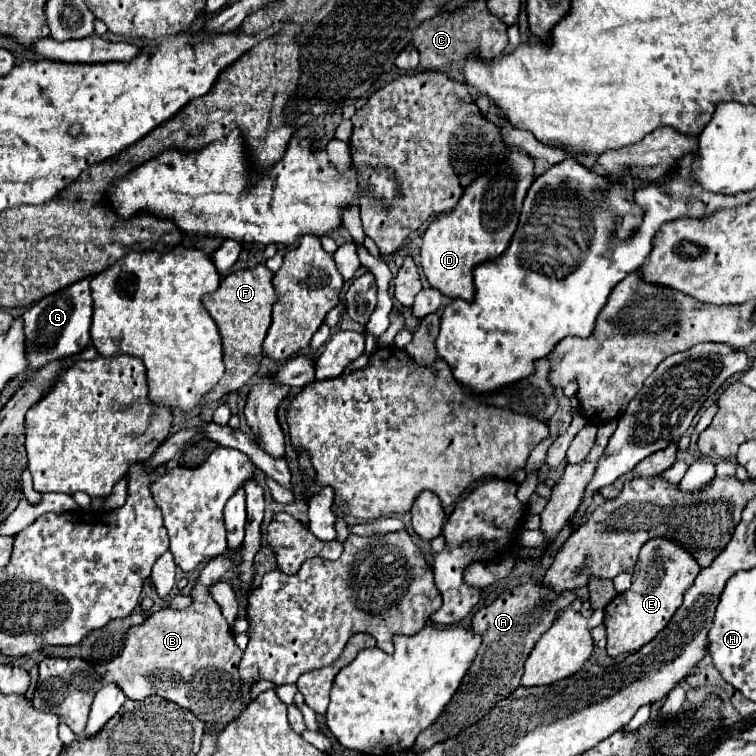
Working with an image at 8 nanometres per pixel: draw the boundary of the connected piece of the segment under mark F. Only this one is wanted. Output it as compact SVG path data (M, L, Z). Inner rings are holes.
M258 264L254 268L244 268L244 270L228 274L226 278L222 278L216 292L204 294L202 302L206 310L210 312L210 316L216 320L220 336L222 336L224 364L226 364L224 376L214 386L214 390L206 394L204 398L206 402L220 400L222 396L242 388L258 372L260 362L262 362L262 340L270 328L272 304L276 302L272 276L274 274L264 264Z

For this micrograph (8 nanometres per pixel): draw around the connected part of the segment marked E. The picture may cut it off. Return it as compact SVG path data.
M652 538L642 550L634 566L630 590L612 598L604 608L604 626L608 638L608 656L620 656L624 652L636 652L648 644L674 616L684 600L684 592L694 584L700 566L684 546L672 542L670 538Z

